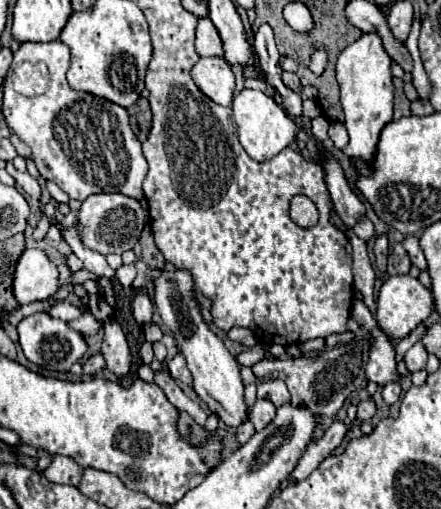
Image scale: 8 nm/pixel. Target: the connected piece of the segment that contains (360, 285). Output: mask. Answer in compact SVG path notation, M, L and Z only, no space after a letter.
M348 228L346 236L350 238L350 244L354 248L354 288L362 292L364 296L364 304L368 306L368 310L374 314L376 312L376 302L374 302L374 270L366 252L366 242L360 240L358 236L354 236L354 230Z

